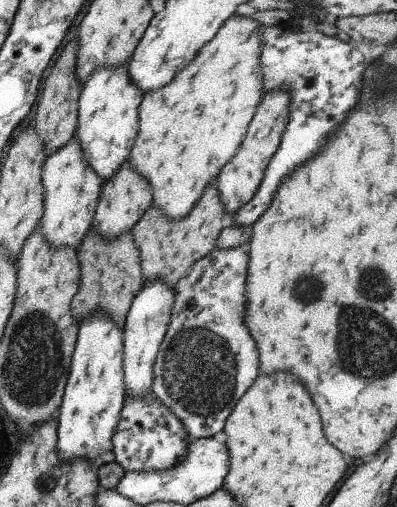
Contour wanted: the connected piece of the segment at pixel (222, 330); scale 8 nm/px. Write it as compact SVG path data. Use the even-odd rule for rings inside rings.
M247 245L235 246L235 248L227 248L227 250L219 250L214 248L209 254L197 260L189 270L189 274L185 278L181 278L175 284L173 290L173 305L171 306L169 323L165 332L165 337L159 346L155 362L153 364L153 382L151 384L152 394L183 424L185 434L191 440L199 438L211 438L220 436L226 419L229 417L231 410L235 404L239 402L239 398L243 396L243 392L247 392L249 384L253 382L255 374L257 374L257 350L253 344L253 338L249 336L247 328L243 326L243 310L245 310L245 282L246 282L246 267L247 267Z

